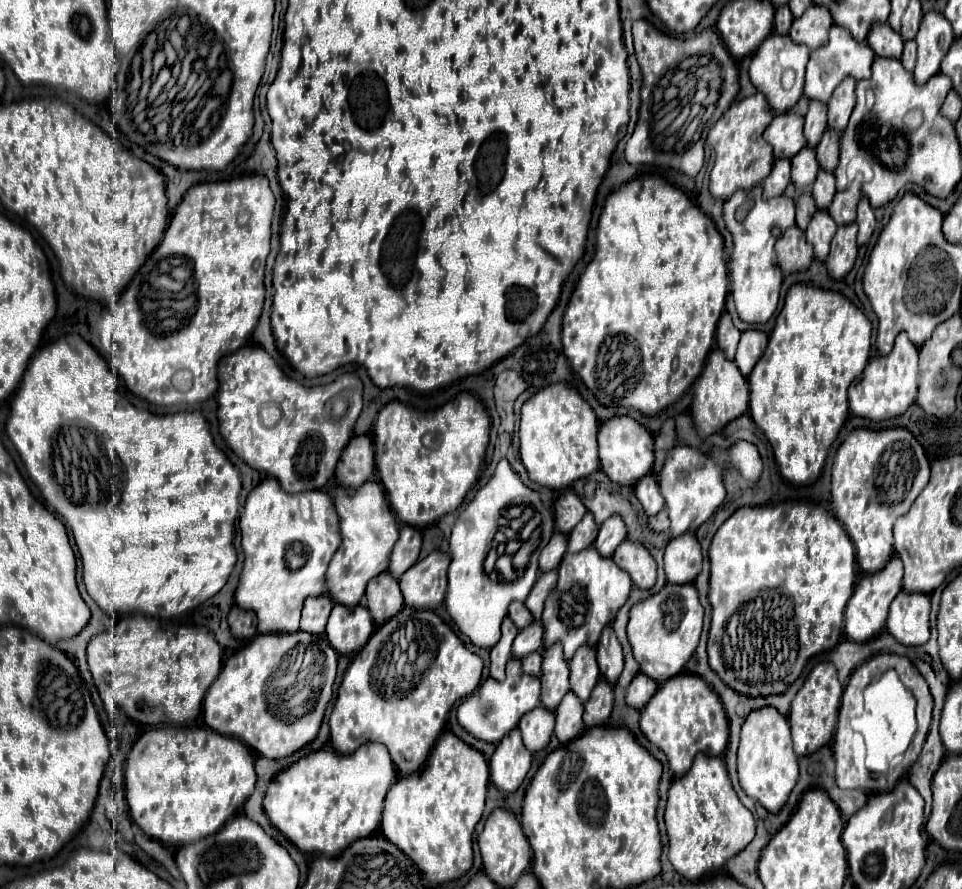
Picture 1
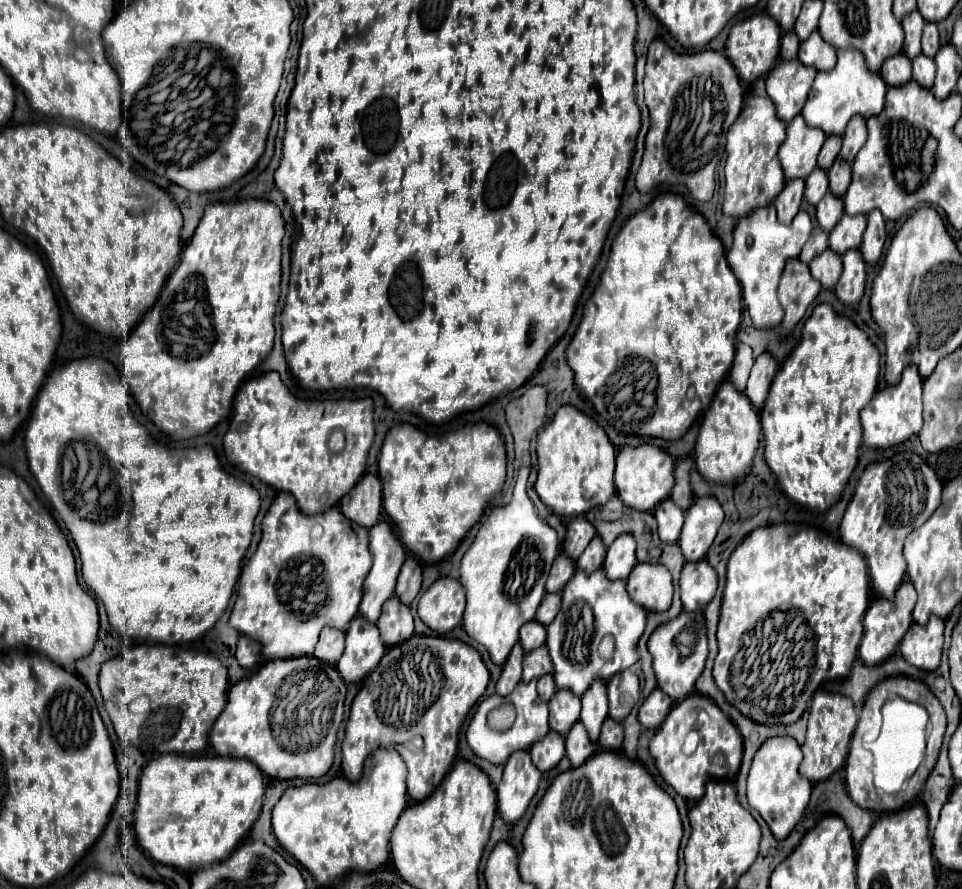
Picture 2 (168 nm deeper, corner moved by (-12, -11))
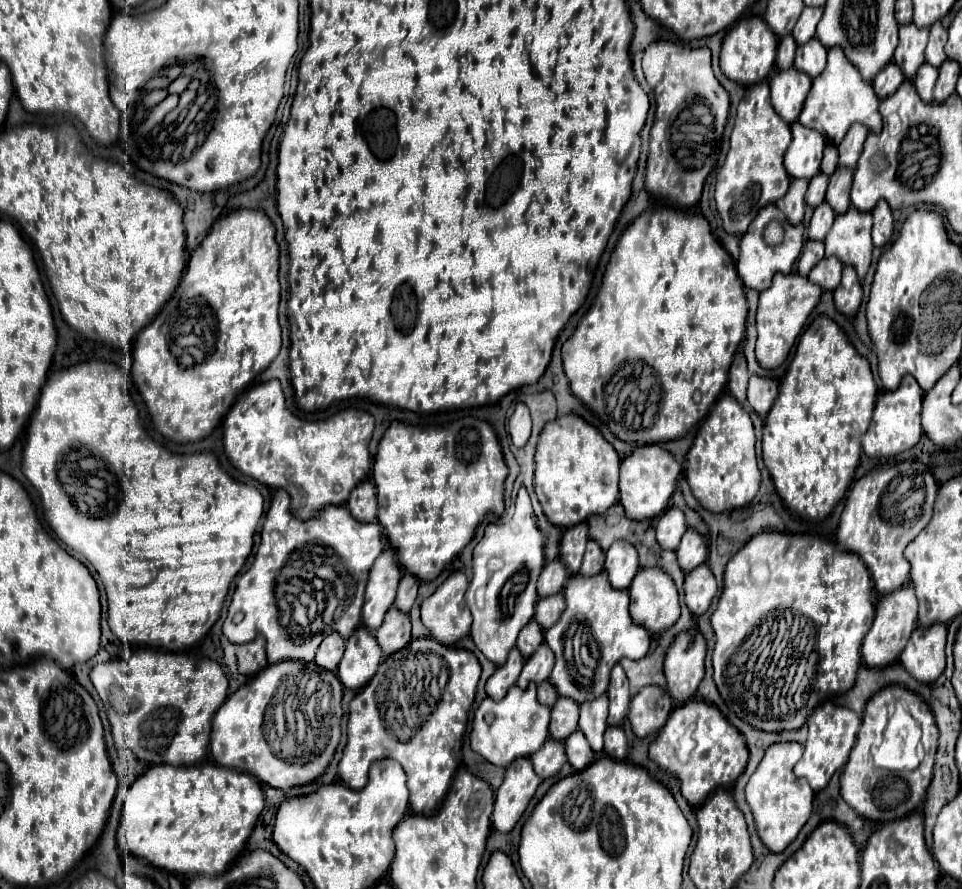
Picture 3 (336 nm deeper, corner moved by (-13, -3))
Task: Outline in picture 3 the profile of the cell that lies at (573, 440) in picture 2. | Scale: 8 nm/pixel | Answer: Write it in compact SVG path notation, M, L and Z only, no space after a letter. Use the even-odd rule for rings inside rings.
M576 413L562 415L542 429L536 449L534 491L550 523L572 527L594 513L606 513L618 499L620 457L604 435Z

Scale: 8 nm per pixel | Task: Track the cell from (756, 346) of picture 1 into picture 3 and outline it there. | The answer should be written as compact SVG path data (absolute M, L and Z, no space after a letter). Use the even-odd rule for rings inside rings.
M752 375L750 377L750 385L748 385L748 403L750 407L760 413L766 415L774 403L778 395L778 383L770 377L760 377L760 375Z

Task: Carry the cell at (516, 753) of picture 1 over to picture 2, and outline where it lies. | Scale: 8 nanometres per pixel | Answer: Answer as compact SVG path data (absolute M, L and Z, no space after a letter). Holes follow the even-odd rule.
M517 751L509 757L503 779L497 785L497 811L507 825L517 823L525 815L533 795L537 793L539 779L541 773L533 767L529 753Z

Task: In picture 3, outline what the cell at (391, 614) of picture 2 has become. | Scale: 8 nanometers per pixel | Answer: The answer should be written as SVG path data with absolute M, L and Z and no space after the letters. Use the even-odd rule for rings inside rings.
M392 605L376 631L376 639L386 655L406 647L406 643L410 643L410 617Z

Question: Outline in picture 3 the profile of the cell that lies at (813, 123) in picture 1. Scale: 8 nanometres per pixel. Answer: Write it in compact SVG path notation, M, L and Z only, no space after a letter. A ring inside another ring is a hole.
M828 143L824 151L824 159L822 159L822 173L832 175L836 167L838 167L838 149L834 147L834 143Z

